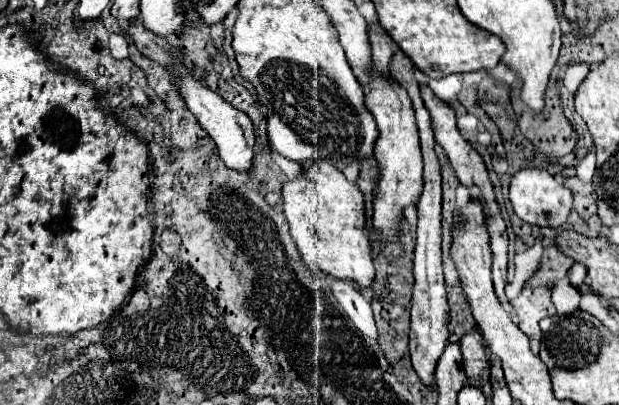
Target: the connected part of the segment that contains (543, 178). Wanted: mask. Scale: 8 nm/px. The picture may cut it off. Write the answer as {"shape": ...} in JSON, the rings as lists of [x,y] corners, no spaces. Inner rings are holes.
{"shape":[[[527,167],[527,169],[519,169],[509,183],[509,199],[513,203],[515,213],[537,227],[559,227],[567,221],[571,209],[573,209],[573,195],[571,191],[557,183],[555,177],[545,171],[545,169],[535,169],[535,167]]]}

